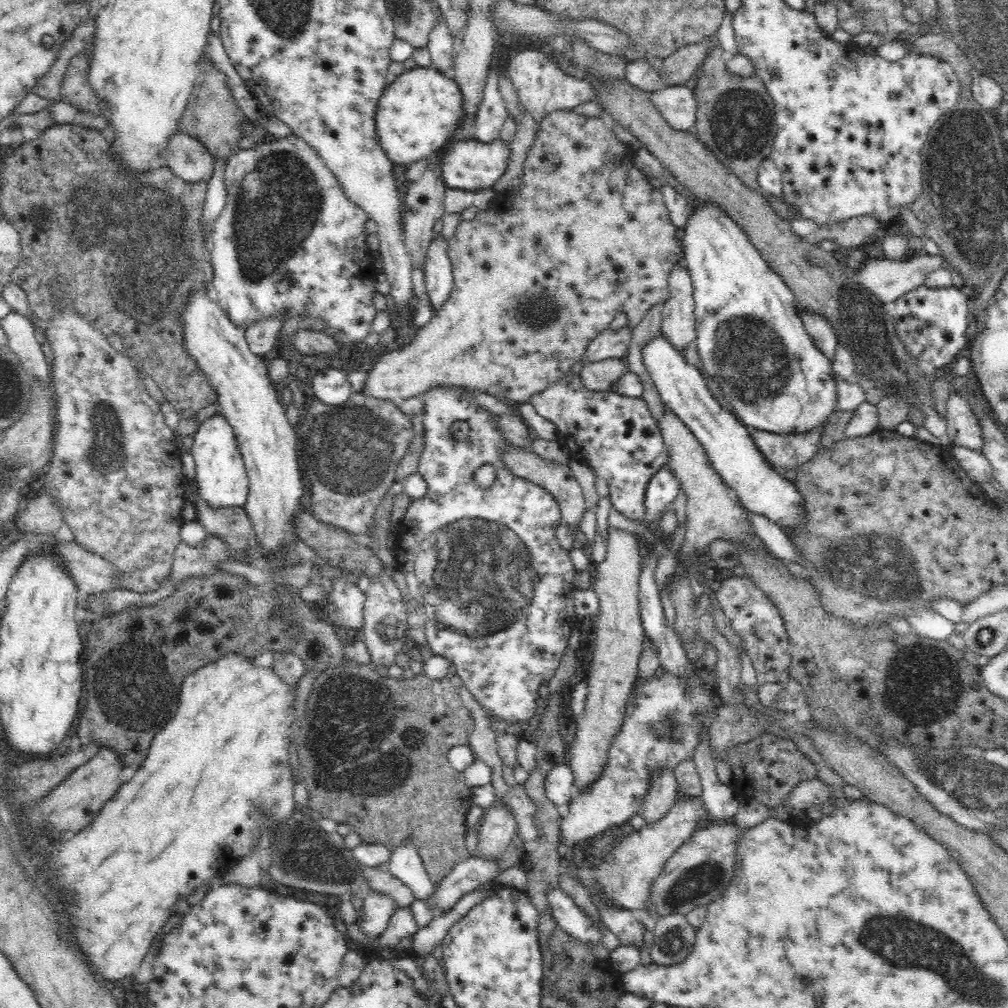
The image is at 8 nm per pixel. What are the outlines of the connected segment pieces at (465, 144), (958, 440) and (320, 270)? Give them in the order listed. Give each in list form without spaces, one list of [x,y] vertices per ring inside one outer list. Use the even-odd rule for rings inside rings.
[[[499,138],[494,142],[480,142],[474,139],[458,140],[452,142],[449,148],[444,151],[440,159],[440,169],[442,169],[442,179],[444,184],[450,189],[464,189],[470,191],[480,191],[484,188],[493,188],[494,183],[506,172],[508,157],[511,151],[509,143],[504,143]]]
[[[956,389],[946,402],[947,434],[945,440],[952,445],[980,451],[983,443],[982,427],[966,398],[958,396]]]
[[[294,134],[260,142],[249,150],[238,149],[226,161],[226,204],[216,219],[210,246],[211,284],[221,309],[236,326],[245,327],[276,314],[285,319],[298,314],[321,318],[328,328],[326,333],[336,341],[347,345],[364,342],[373,331],[376,307],[372,296],[378,273],[373,252],[366,246],[367,212],[349,200],[318,152]]]

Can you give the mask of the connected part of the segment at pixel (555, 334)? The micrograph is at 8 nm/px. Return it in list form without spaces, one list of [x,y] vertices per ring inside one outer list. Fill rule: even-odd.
[[[557,110],[550,112],[539,122],[536,140],[526,154],[522,186],[519,188],[522,200],[514,202],[516,210],[502,210],[502,214],[496,210],[482,210],[477,212],[472,220],[458,224],[455,234],[447,242],[453,274],[453,287],[448,300],[438,308],[438,312],[424,327],[419,328],[410,344],[393,352],[379,352],[380,358],[376,366],[369,370],[364,387],[360,390],[364,395],[401,402],[411,397],[420,397],[430,388],[452,386],[477,390],[513,403],[526,403],[534,394],[543,392],[542,390],[567,376],[571,367],[583,358],[590,342],[594,341],[600,332],[609,328],[618,310],[626,313],[629,326],[634,328],[642,322],[648,310],[664,304],[669,295],[669,274],[684,256],[682,243],[677,237],[677,226],[670,220],[662,191],[633,163],[635,151],[630,145],[618,140],[614,128],[606,126],[602,120],[604,118],[601,115],[585,117],[574,110]]]

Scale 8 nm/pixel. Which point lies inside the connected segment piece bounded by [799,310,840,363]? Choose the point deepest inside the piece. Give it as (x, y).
(823, 334)

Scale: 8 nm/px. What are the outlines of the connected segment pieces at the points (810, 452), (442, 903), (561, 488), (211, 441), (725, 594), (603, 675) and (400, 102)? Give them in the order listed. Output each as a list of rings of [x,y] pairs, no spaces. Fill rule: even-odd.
[[[824,424],[802,432],[802,434],[774,434],[764,430],[755,430],[751,437],[762,451],[765,459],[780,472],[796,471],[798,466],[806,464],[821,446]]]
[[[472,856],[452,869],[425,902],[435,916],[448,912],[466,894],[487,883],[496,883],[495,877],[501,874],[500,868],[499,860],[491,862]]]
[[[506,442],[504,452],[502,452],[504,465],[522,480],[526,479],[529,483],[536,484],[548,493],[552,494],[557,500],[561,510],[561,520],[567,525],[579,525],[584,512],[588,510],[584,502],[584,493],[576,478],[572,475],[568,464],[556,464],[544,460],[534,451],[528,452],[523,448],[516,448],[514,444]]]
[[[216,414],[198,426],[197,433],[193,436],[191,454],[196,473],[193,482],[197,484],[199,496],[208,506],[235,509],[245,506],[249,494],[249,479],[233,428],[224,416]]]
[[[747,575],[725,578],[717,583],[715,590],[721,610],[726,618],[730,619],[732,629],[740,636],[745,652],[753,664],[757,676],[759,700],[766,710],[769,710],[790,678],[790,643],[782,615],[775,603]]]
[[[608,528],[607,553],[598,565],[596,577],[590,588],[596,591],[599,598],[599,615],[597,615],[598,629],[596,631],[595,651],[588,670],[586,706],[584,716],[577,721],[574,740],[568,747],[567,763],[573,770],[575,778],[574,791],[585,791],[605,769],[608,762],[608,751],[618,729],[621,729],[627,700],[638,678],[638,660],[644,644],[644,631],[638,606],[639,576],[641,575],[641,560],[643,555],[643,541],[636,534],[626,530]]]
[[[434,66],[406,69],[387,85],[376,107],[376,132],[382,151],[393,164],[414,164],[440,154],[461,125],[462,93],[454,78]]]

